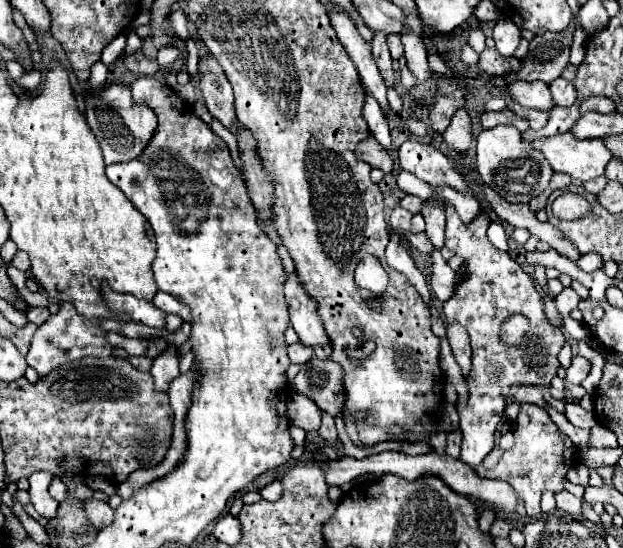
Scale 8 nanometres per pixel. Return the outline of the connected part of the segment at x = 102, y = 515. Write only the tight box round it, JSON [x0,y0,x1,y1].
[81,499,113,529]

